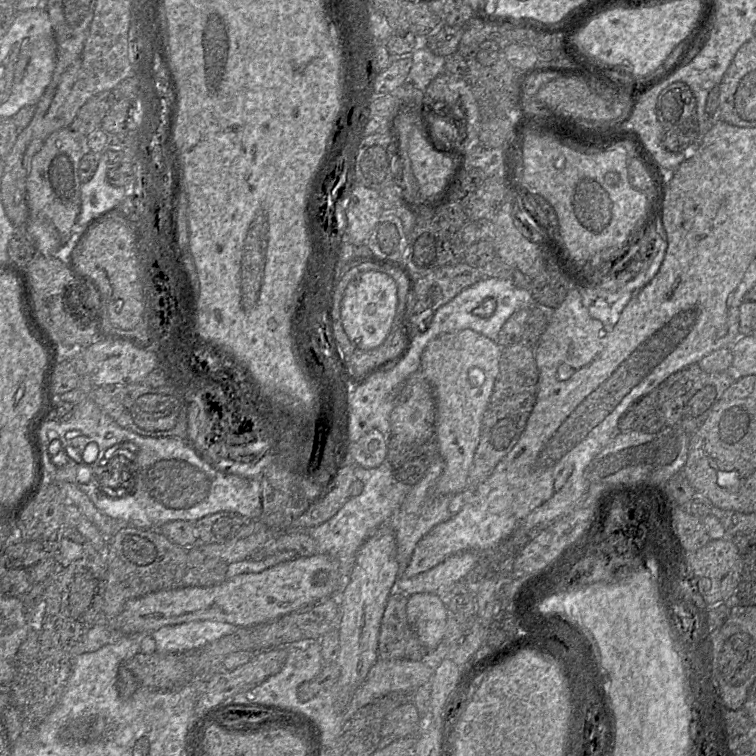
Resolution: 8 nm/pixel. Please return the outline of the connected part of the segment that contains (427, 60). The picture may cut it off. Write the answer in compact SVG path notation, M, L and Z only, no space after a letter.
M426 45L419 46L412 52L412 67L406 83L412 83L419 90L425 90L432 80L445 71L446 57L434 54Z

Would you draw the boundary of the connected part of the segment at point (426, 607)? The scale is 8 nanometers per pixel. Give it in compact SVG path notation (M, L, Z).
M431 593L410 596L407 619L421 644L428 649L435 649L442 642L446 631L445 599Z

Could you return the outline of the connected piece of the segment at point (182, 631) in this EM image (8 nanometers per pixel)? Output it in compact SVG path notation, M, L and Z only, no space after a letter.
M200 620L166 625L151 632L150 635L155 640L156 652L182 653L201 648L236 632L238 628L227 622Z

